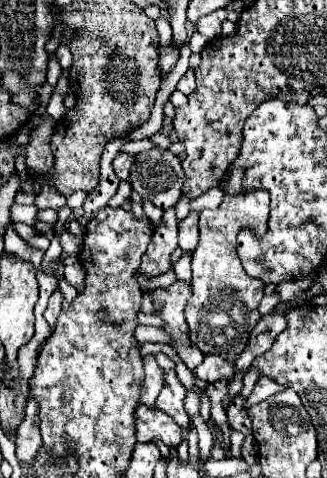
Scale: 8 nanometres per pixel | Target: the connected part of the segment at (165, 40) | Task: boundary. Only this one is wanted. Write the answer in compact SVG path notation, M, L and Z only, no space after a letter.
M165 18L157 20L157 30L159 30L159 46L169 46L171 44L171 26Z

